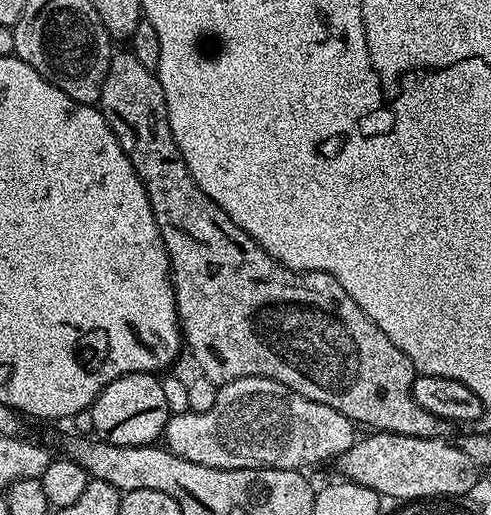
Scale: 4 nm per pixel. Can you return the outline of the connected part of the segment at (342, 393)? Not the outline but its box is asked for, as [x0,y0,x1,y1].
[98,50,450,439]

